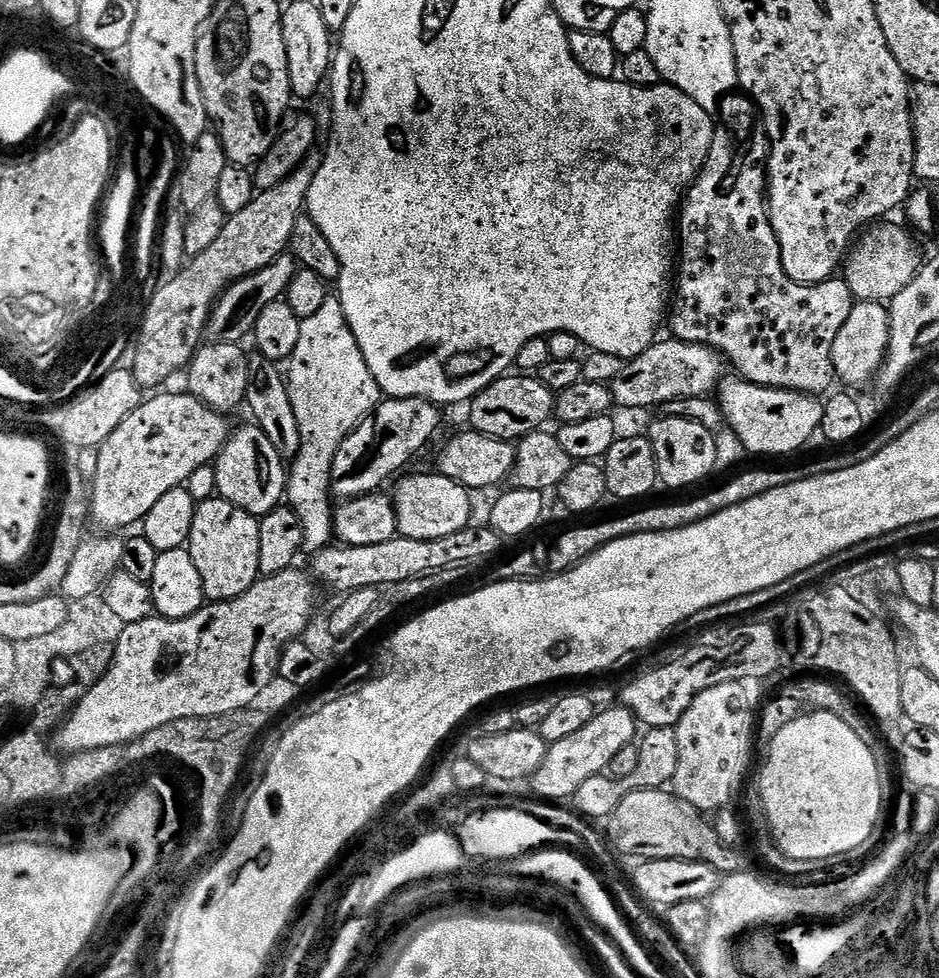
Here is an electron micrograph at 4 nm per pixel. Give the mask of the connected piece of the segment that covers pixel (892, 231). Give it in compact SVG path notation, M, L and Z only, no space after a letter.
M880 222L869 227L851 245L842 265L842 279L850 286L852 295L857 301L892 301L895 296L902 294L902 290L906 290L906 286L910 286L910 282L922 267L920 248L915 240L917 237L907 227L899 228L896 224L888 223L892 222Z

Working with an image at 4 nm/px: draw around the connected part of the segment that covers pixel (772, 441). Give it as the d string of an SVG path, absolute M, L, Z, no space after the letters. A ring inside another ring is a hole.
M732 374L727 378L720 381L718 385L718 403L720 406L720 412L724 415L724 420L732 428L733 434L736 435L739 447L744 448L748 452L753 452L756 456L784 456L780 458L788 458L791 452L796 452L808 439L813 435L814 437L819 433L820 423L822 422L822 414L824 413L823 403L815 396L809 396L806 392L795 392L794 390L782 390L781 388L767 388L766 386L758 386L757 384L751 384L749 380L741 378L739 375Z

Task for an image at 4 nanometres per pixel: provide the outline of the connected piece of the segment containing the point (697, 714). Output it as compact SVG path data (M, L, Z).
M751 680L710 686L690 702L690 710L676 723L678 768L670 784L675 795L701 814L727 809L752 764L752 739L758 736L758 709L762 704L756 688Z

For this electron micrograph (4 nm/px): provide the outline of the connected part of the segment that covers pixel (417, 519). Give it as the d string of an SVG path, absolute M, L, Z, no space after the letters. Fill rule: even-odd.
M439 474L433 476L408 476L395 481L396 530L406 538L446 538L458 530L469 527L472 520L472 500L469 489ZM401 479L401 480L400 480ZM400 480L400 481L399 481Z

